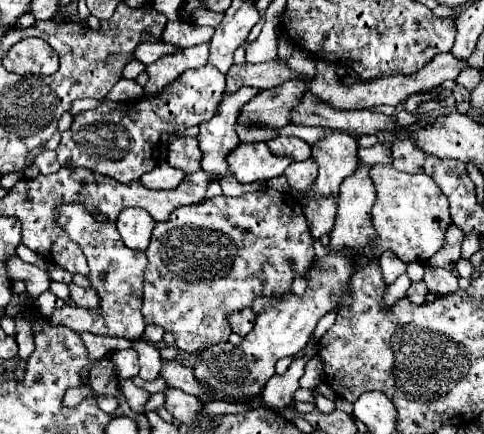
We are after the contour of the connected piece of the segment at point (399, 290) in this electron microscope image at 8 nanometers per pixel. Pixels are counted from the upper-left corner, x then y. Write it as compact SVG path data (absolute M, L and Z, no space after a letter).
M407 273L399 275L399 277L397 277L397 281L395 281L393 285L389 285L389 287L387 287L387 293L385 293L385 305L389 307L389 305L393 305L397 299L401 299L401 297L407 293L409 285L411 285L409 275L407 275Z

